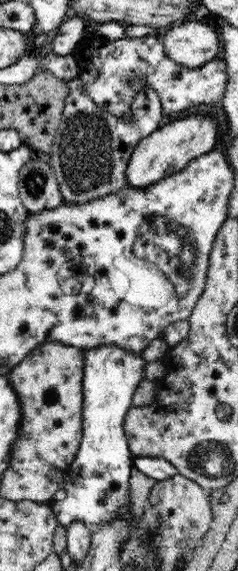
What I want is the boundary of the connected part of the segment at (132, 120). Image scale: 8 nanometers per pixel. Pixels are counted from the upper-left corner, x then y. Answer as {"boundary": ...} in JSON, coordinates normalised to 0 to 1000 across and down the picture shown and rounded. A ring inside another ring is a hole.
{"boundary":[[[319,133],[273,142],[290,154],[235,242],[193,275],[227,296],[265,352],[353,354],[496,336],[529,327],[534,287],[580,250],[668,226],[685,186],[668,163],[605,135],[563,135],[576,158],[542,179],[542,201],[479,201],[437,194],[387,175],[349,140]]]}

